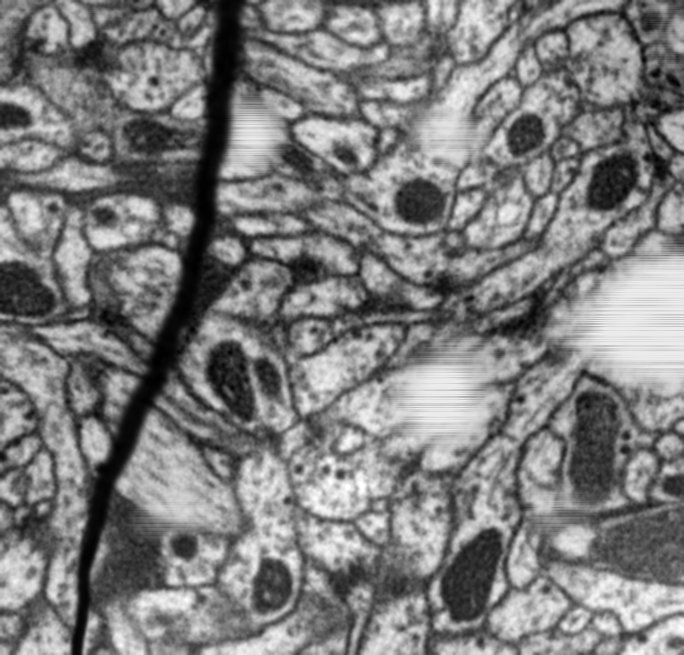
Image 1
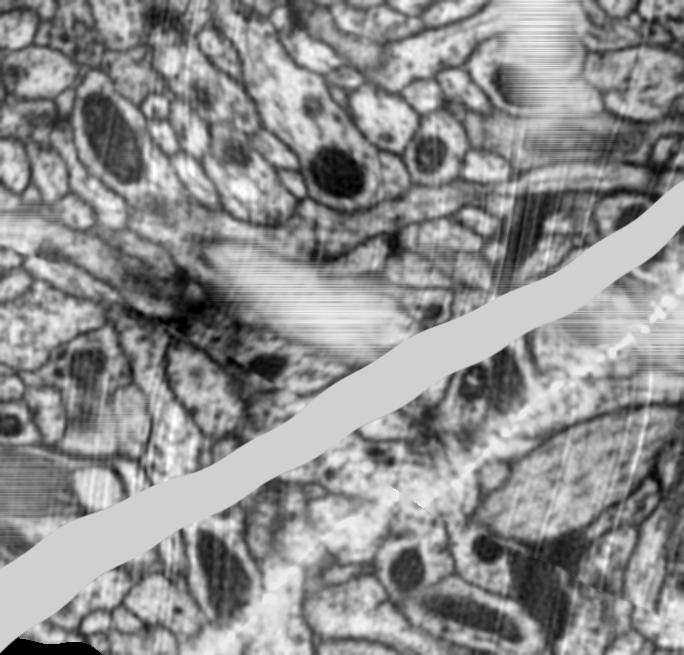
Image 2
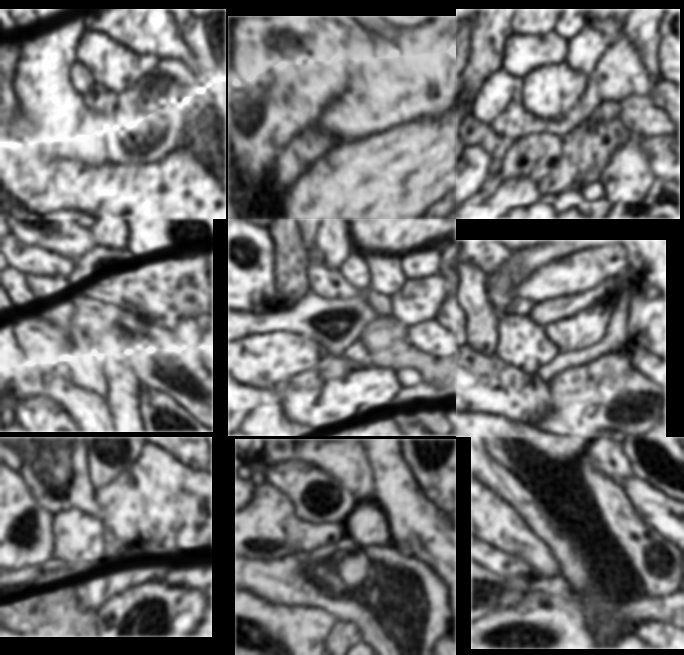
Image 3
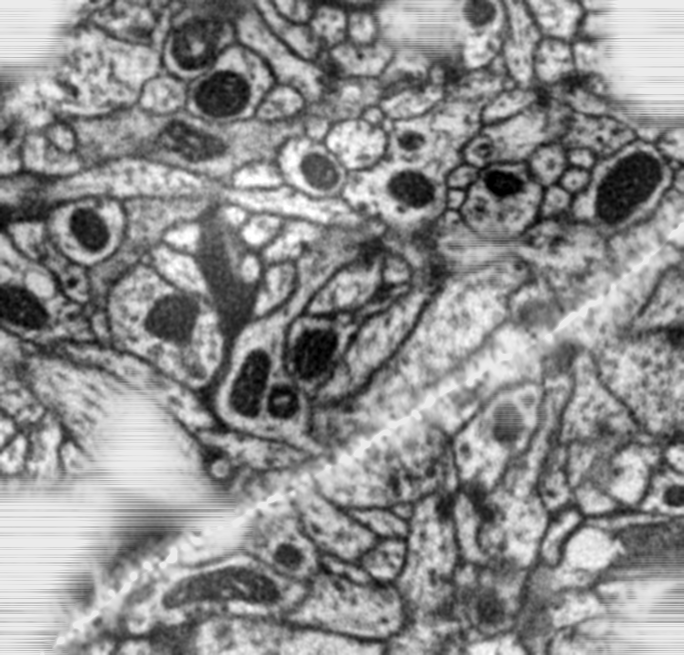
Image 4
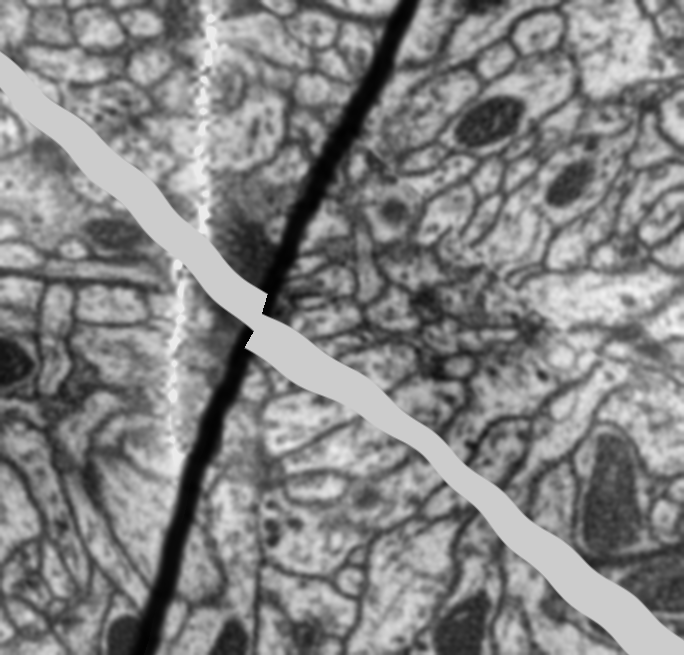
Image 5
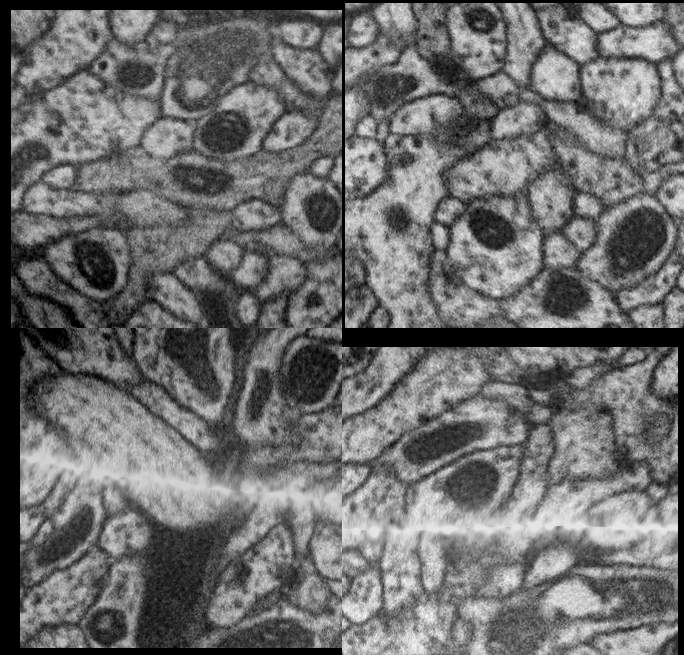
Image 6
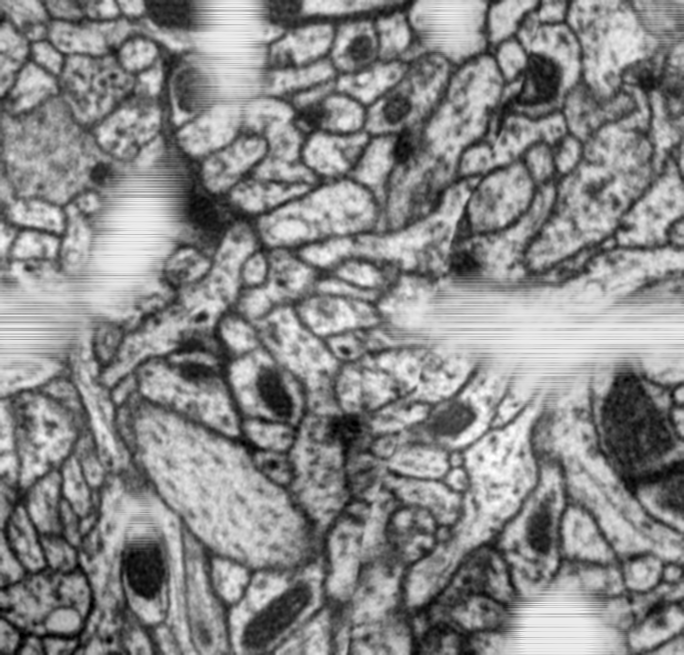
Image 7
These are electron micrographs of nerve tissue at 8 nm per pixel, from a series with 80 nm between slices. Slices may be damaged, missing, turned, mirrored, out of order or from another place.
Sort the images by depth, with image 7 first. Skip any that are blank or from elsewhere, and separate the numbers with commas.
7, 5, 1, 2, 4, 6, 3

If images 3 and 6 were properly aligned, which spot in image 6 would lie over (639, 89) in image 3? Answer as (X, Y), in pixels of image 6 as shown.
(534, 86)

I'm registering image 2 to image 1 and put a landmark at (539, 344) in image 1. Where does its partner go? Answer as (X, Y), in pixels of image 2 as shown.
(190, 325)

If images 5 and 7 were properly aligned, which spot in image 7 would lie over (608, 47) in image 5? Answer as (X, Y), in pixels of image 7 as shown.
(599, 26)

